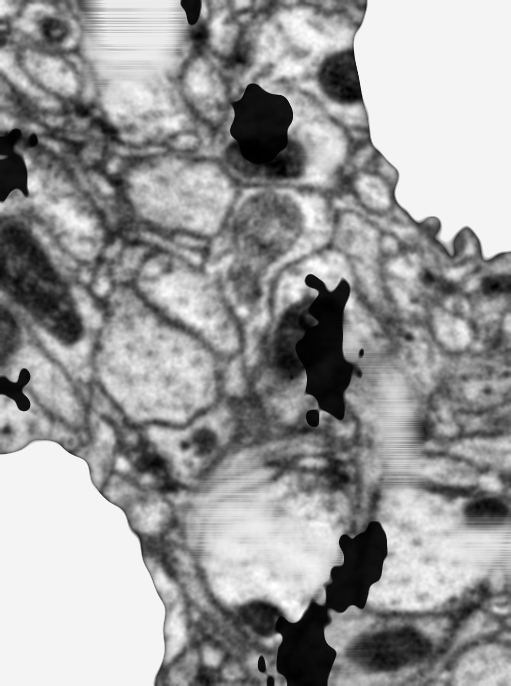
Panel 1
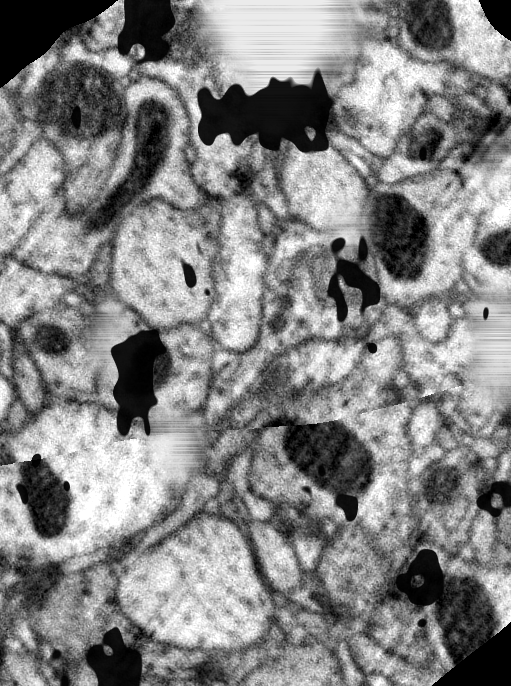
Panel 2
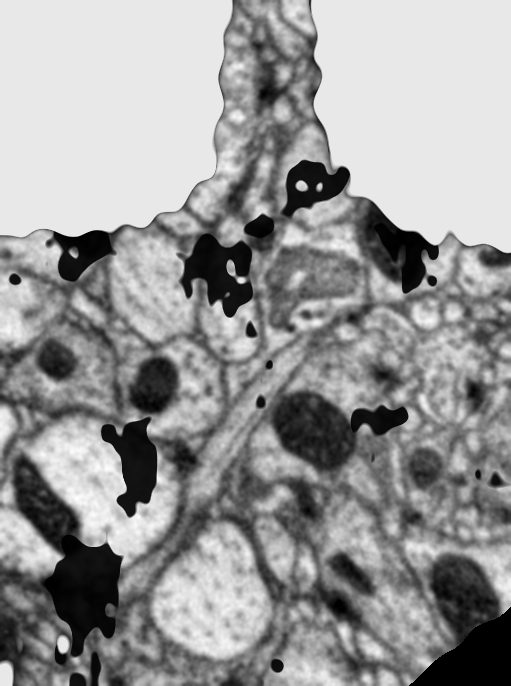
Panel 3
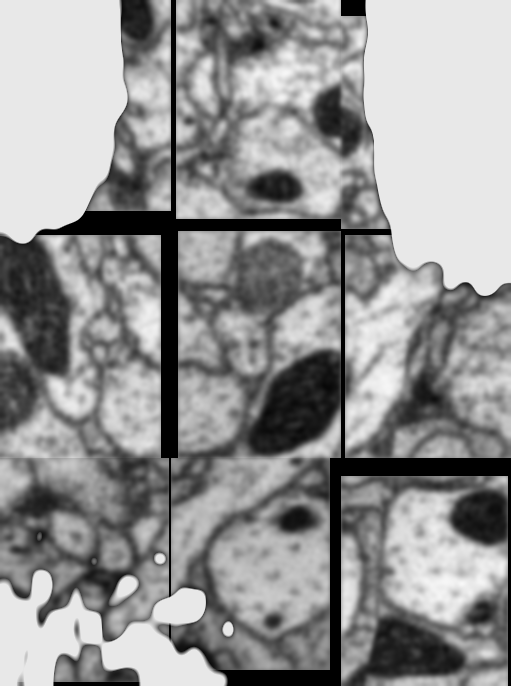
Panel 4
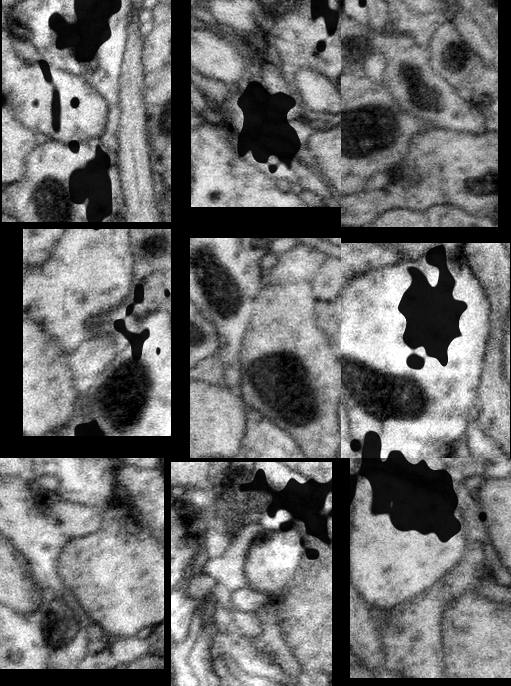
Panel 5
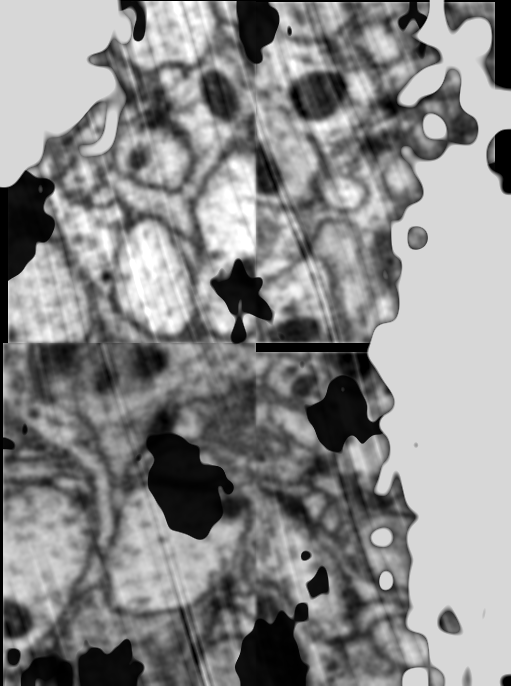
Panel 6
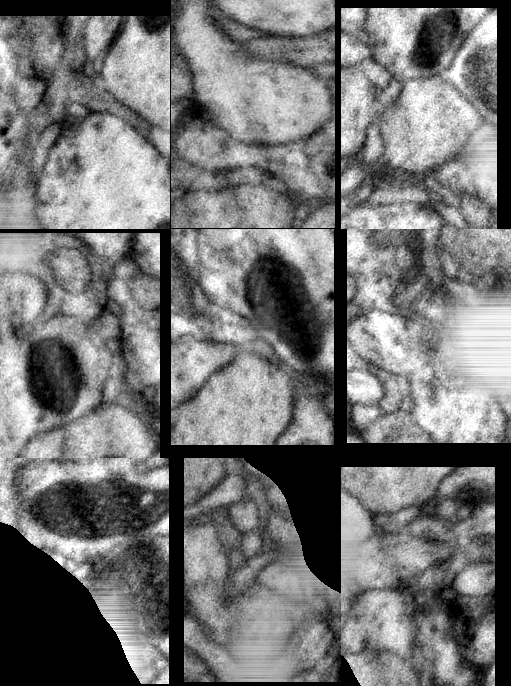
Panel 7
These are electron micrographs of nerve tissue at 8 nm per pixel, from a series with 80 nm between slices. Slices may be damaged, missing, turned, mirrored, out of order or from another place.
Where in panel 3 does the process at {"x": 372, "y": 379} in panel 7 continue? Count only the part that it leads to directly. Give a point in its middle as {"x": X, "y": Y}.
{"x": 425, "y": 315}

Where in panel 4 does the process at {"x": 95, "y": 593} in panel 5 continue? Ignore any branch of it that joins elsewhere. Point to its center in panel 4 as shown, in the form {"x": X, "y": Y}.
{"x": 146, "y": 413}

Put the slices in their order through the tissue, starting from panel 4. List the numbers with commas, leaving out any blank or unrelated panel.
4, 7, 1, 6, 2, 3, 5

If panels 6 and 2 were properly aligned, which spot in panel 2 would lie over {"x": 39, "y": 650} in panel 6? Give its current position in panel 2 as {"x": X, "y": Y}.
{"x": 38, "y": 565}

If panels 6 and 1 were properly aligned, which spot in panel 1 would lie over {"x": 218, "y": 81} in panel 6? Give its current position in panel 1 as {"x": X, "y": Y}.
{"x": 205, "y": 432}

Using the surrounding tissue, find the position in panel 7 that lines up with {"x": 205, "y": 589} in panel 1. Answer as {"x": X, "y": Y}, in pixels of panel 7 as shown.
{"x": 286, "y": 45}

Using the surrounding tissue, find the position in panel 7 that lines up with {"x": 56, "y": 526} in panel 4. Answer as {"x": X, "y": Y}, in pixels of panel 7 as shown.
{"x": 457, "y": 591}

